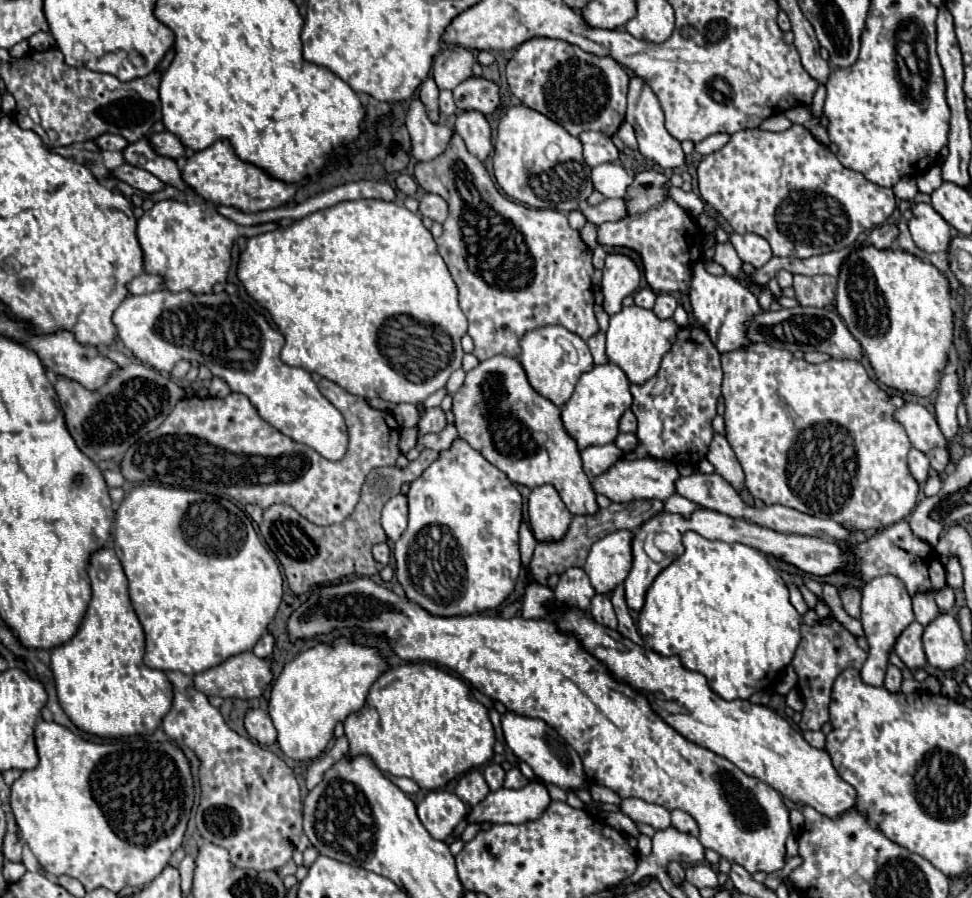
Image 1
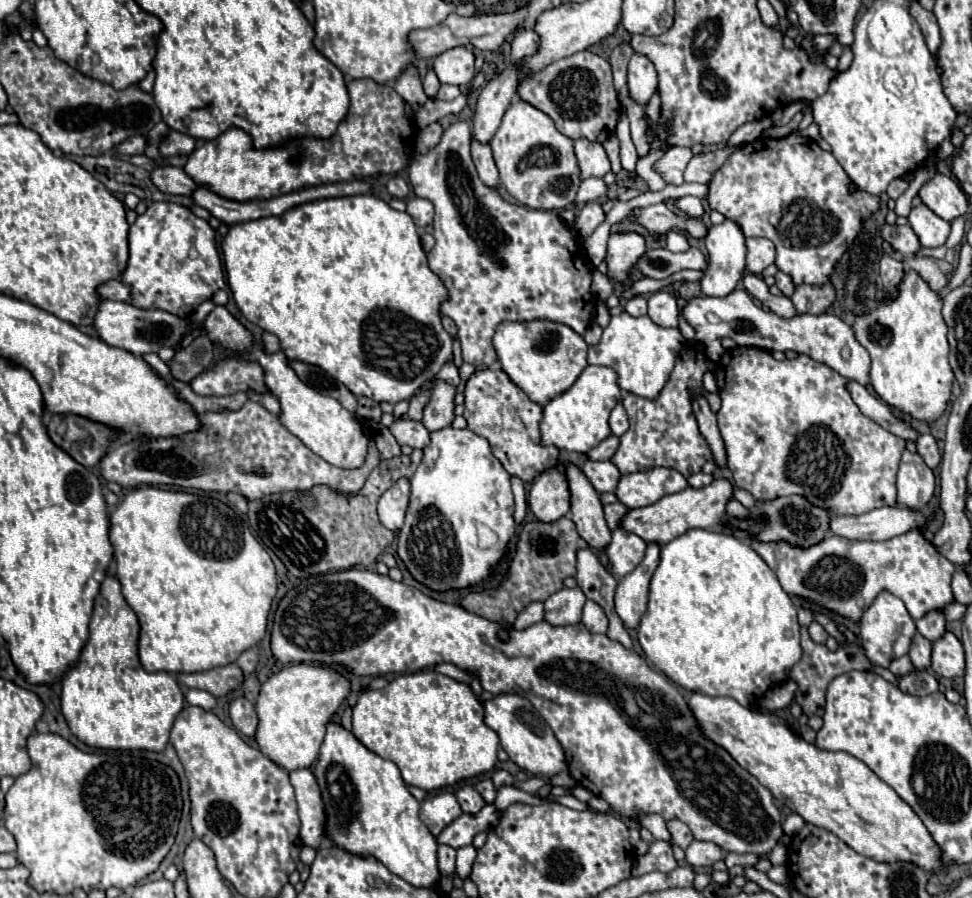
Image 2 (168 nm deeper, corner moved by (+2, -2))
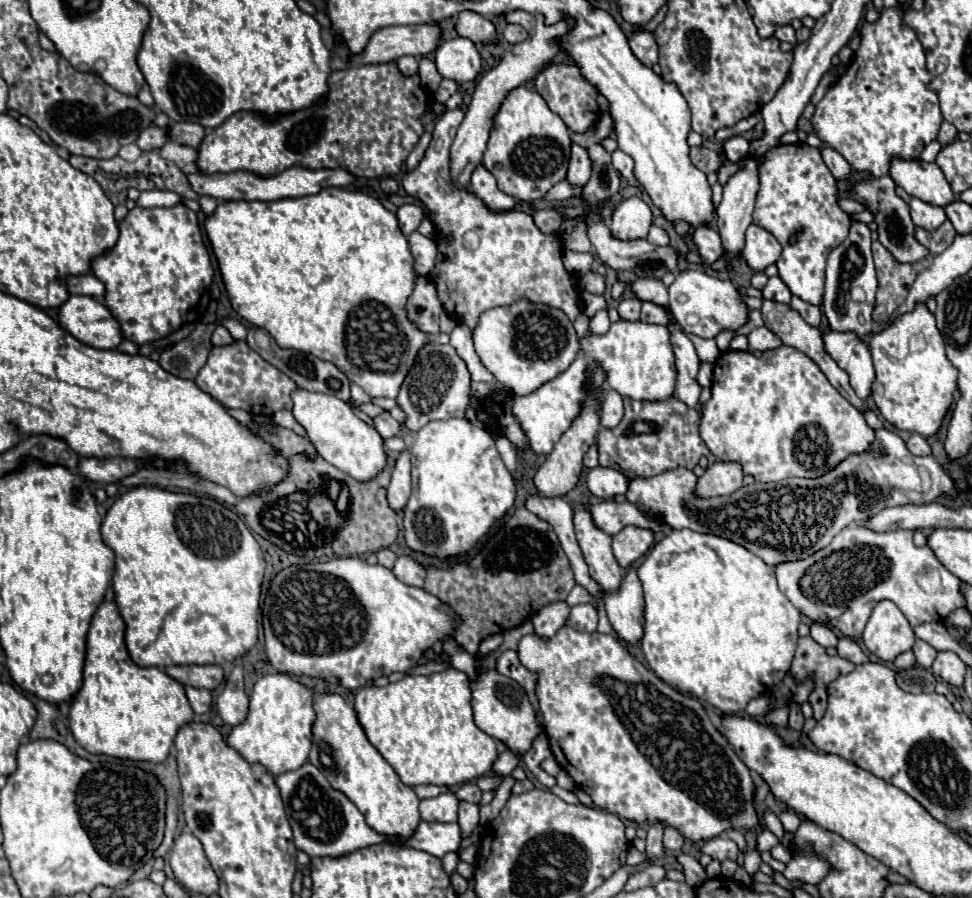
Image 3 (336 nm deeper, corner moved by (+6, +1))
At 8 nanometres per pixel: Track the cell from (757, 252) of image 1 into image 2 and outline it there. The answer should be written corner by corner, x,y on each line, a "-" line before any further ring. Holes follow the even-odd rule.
748,238
746,240
746,270
760,274
766,266
774,264
774,244
768,238

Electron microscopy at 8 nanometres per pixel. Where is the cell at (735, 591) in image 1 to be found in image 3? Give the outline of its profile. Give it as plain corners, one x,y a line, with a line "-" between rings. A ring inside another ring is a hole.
678,529
678,531
668,531
666,537
662,541
658,541
646,555
644,563
638,567
638,579
642,581
644,587
644,601
646,601
646,623
644,623
644,637
640,641
644,657
648,659
650,669
668,685
672,685
676,691
680,693
688,693
700,701
710,703
712,707
720,709
722,713
730,713
730,715
742,715
748,701
760,697
762,693
766,693
768,689
772,689
776,683
780,683
784,679
784,675
790,669
794,651
796,651
796,641
798,641
798,625
800,625
800,611
788,601
788,597
784,597
784,593
778,589
776,585
776,575
774,569
768,567
760,557
756,557
754,553
750,553
748,549
744,549
742,545
736,545
724,537
716,537
716,535
704,535
704,533
696,533
692,529

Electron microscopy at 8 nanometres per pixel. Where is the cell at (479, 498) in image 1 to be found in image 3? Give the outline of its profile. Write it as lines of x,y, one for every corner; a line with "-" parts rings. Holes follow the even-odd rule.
468,419
430,421
416,433
412,453
412,495
404,509
410,549
450,557
466,553
514,503
516,487
492,435

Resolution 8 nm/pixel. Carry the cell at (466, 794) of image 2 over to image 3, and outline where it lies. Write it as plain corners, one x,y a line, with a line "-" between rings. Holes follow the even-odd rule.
462,801
460,809
458,809
458,825
460,825
462,839
466,839
466,837
470,837
474,833
474,829
478,827
478,821
480,821
478,805

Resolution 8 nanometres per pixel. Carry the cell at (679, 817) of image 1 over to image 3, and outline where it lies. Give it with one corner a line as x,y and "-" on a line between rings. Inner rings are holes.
666,827
664,829
664,849
680,851
682,845
684,845
684,837
674,827

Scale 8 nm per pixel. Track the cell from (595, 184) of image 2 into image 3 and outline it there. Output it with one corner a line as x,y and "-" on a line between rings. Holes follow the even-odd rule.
560,181
560,183
556,183
556,185
544,195
544,199
546,199
546,201
566,201
566,199
570,199
570,197
576,197
578,193
580,193
580,189
570,187
566,181

